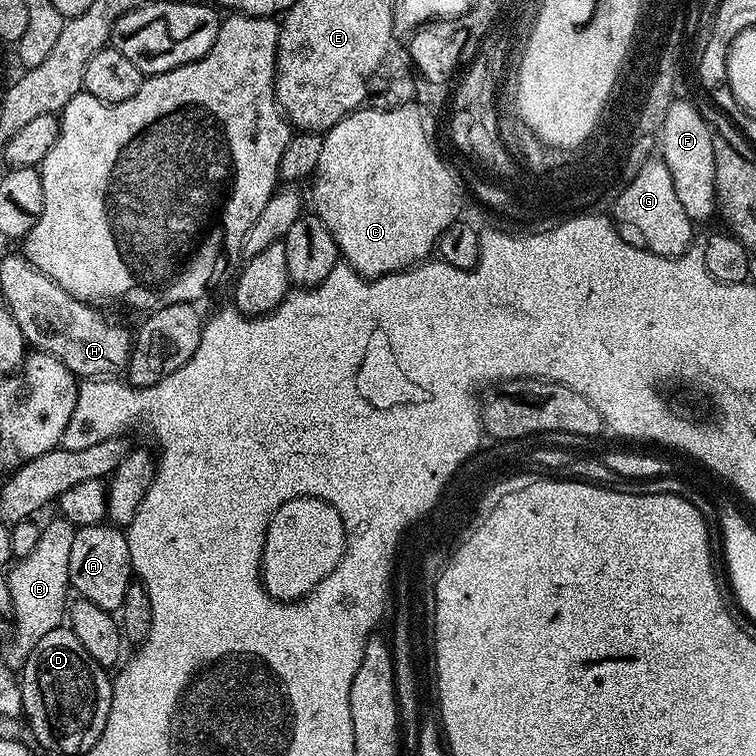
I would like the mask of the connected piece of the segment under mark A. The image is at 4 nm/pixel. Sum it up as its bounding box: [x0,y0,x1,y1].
[68,522,133,614]

